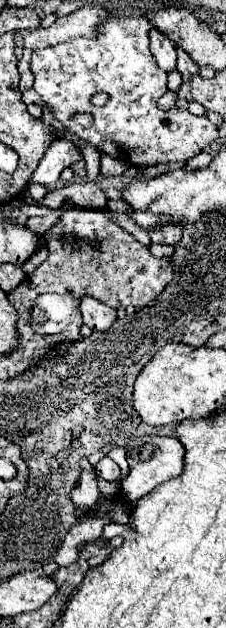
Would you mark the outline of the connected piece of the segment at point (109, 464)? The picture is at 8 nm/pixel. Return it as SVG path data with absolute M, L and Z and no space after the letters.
M104 457L104 459L96 465L96 469L98 469L98 475L100 475L104 481L118 481L118 477L120 477L120 467L118 467L110 457Z

